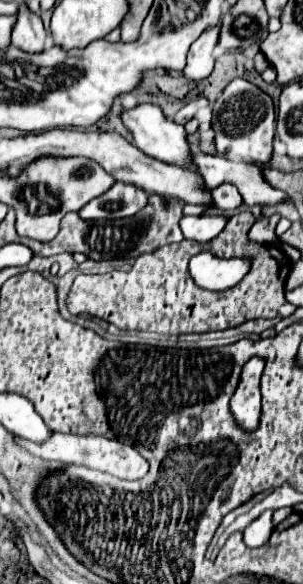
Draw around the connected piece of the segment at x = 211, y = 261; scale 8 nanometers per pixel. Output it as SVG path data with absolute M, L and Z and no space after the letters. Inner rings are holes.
M191 258L189 273L199 287L227 289L237 285L245 277L250 264L248 258Z

